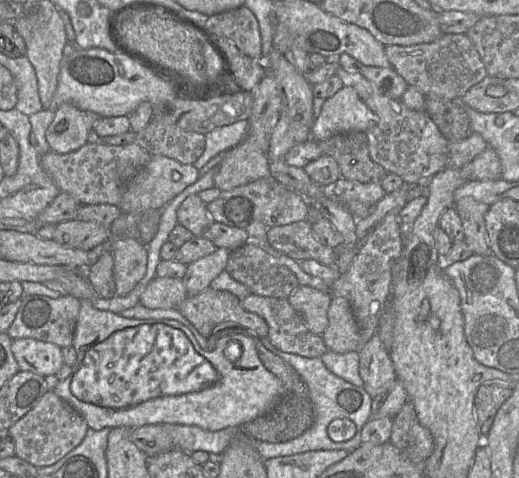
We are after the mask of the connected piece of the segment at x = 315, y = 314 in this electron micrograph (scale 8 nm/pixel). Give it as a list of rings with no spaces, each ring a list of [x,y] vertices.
[[[299,285],[287,300],[313,334],[323,335],[328,326],[328,308],[332,296],[330,292]]]

